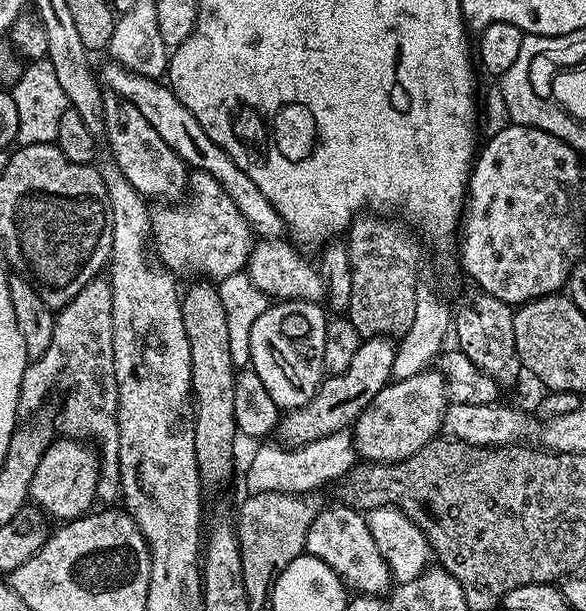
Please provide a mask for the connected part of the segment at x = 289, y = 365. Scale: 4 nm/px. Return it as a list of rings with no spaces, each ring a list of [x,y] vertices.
[[[284,300],[270,305],[271,308],[263,307],[252,322],[248,341],[249,363],[254,372],[260,374],[260,382],[264,382],[279,410],[299,408],[318,393],[318,372],[324,354],[328,316],[317,303],[304,300]]]

